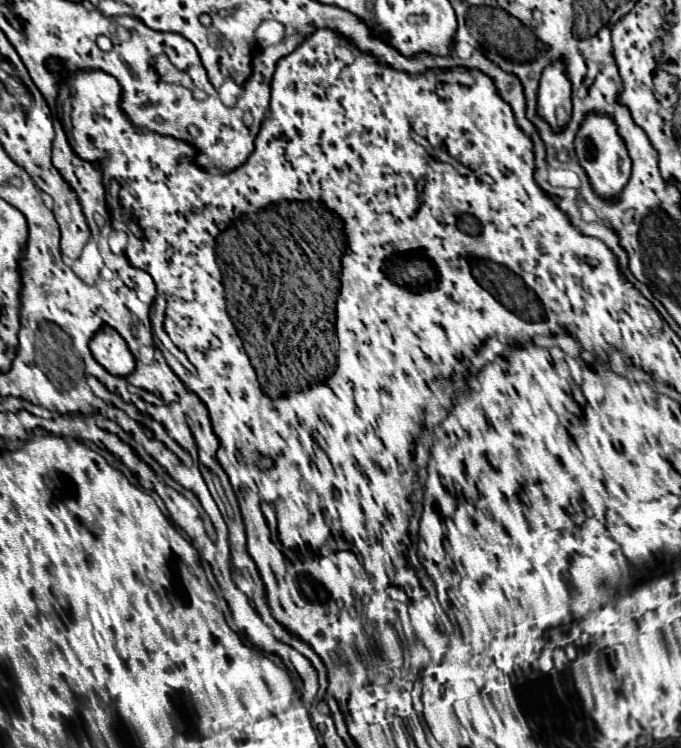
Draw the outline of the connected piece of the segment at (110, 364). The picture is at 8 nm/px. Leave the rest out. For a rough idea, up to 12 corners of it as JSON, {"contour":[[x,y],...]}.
{"contour":[[111,327],[89,343],[99,365],[115,377],[135,371],[135,357]]}

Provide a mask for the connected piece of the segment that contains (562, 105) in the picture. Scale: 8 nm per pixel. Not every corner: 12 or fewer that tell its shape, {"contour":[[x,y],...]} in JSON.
{"contour":[[563,59],[543,69],[539,115],[559,131],[571,119]]}

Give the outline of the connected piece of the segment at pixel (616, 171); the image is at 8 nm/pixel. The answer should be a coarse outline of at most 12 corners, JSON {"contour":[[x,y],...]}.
{"contour":[[589,113],[575,151],[595,193],[615,197],[631,159],[609,113]]}

